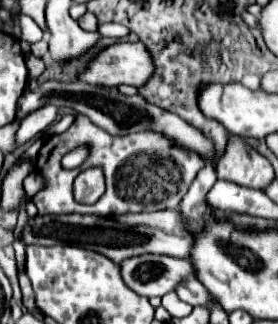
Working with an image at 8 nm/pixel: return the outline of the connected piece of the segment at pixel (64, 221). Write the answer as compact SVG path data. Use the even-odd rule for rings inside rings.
M158 210L142 214L120 214L120 216L82 216L82 214L62 214L62 216L34 216L28 218L28 226L22 232L22 242L26 246L56 246L68 244L104 254L114 262L122 262L130 256L140 254L166 254L172 258L190 256L192 236L184 230L182 216L178 210Z

